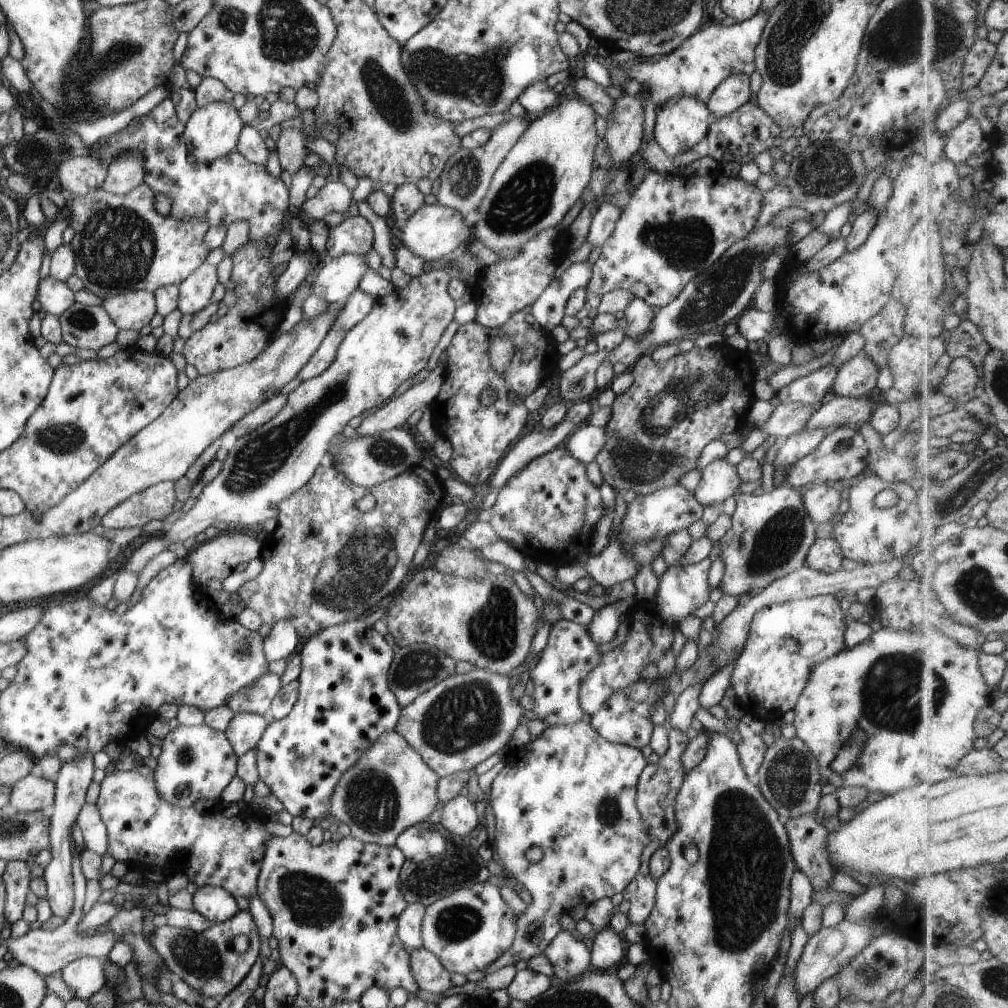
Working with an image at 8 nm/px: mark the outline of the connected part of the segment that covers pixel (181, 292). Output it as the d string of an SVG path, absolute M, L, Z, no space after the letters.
M203 261L178 284L178 309L183 315L193 314L209 304L217 276L215 265Z

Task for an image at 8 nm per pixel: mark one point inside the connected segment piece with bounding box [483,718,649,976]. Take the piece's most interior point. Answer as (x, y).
(569, 791)

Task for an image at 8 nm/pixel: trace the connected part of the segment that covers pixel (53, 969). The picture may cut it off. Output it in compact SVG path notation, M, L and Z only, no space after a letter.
M75 853L71 860L71 887L73 887L73 904L71 912L67 918L54 929L44 931L43 929L29 929L24 935L11 939L10 937L3 942L6 949L11 952L13 958L17 960L19 965L25 965L33 969L42 977L50 974L57 974L66 964L79 957L92 956L100 959L105 958L109 952L111 945L115 941L119 941L121 937L117 937L113 931L105 932L105 934L93 934L91 938L82 938L76 933L76 925L82 917L82 905L85 898L85 881L81 872L81 859Z

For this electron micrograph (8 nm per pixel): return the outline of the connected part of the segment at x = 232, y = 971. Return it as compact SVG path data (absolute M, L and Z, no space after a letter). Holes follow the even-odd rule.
M237 909L231 918L198 933L175 928L159 920L149 936L149 943L162 958L163 966L171 973L177 974L190 988L194 988L204 997L214 999L227 994L242 982L259 956L261 940L248 909ZM239 934L248 938L248 946L244 952L236 953L231 947L231 939Z

